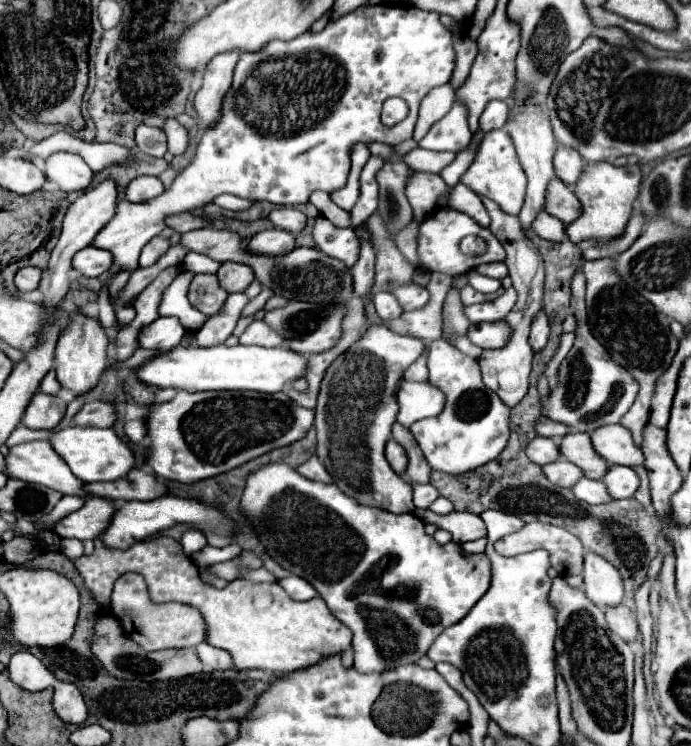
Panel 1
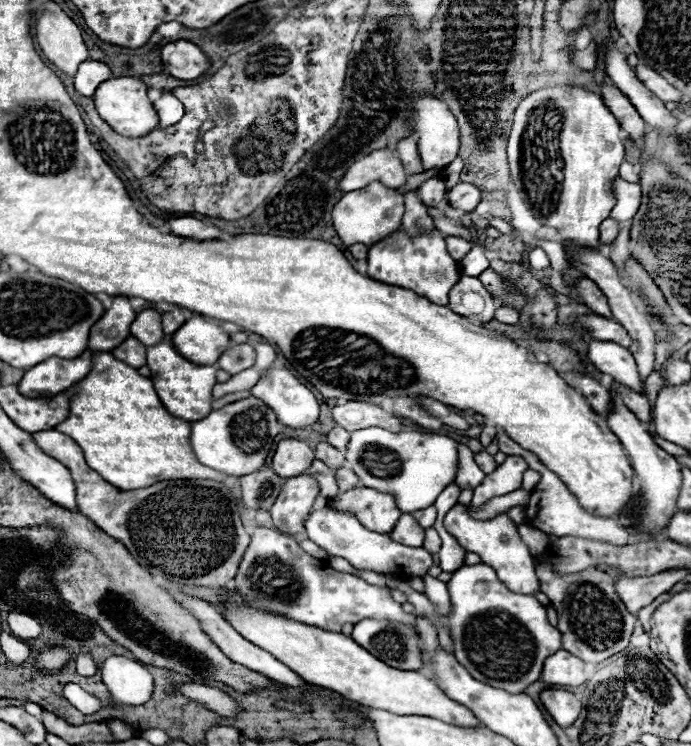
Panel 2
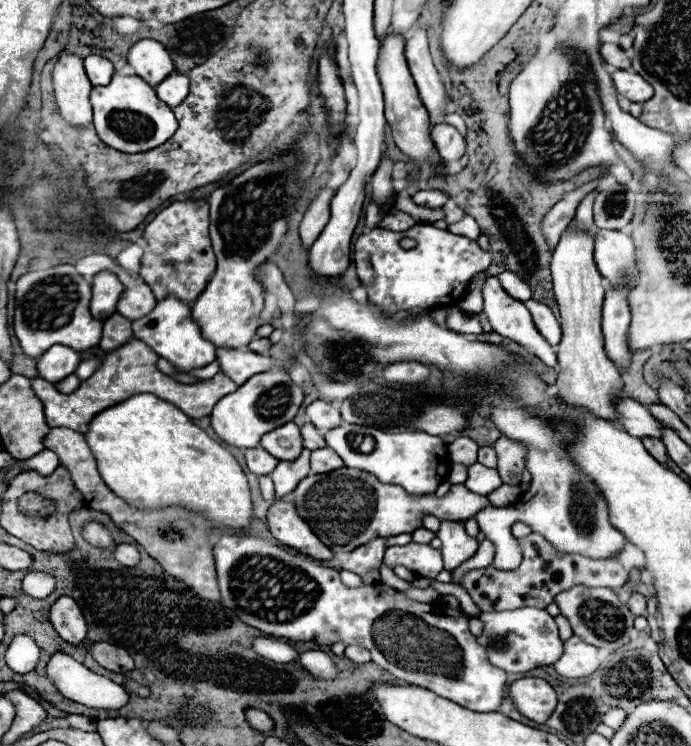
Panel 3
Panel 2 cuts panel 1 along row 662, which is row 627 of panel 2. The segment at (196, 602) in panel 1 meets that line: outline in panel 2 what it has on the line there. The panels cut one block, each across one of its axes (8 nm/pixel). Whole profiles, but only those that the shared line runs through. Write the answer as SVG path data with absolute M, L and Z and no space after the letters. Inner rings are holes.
M236 600L224 604L224 618L248 642L270 652L274 658L284 662L306 682L334 690L352 702L388 710L392 714L426 714L430 718L456 726L468 726L468 728L482 726L482 722L472 714L472 710L450 700L432 680L428 680L420 672L396 670L380 662L368 650L358 646L352 638L344 636L342 632L328 632L316 626L306 626L272 612L248 610L246 604Z

